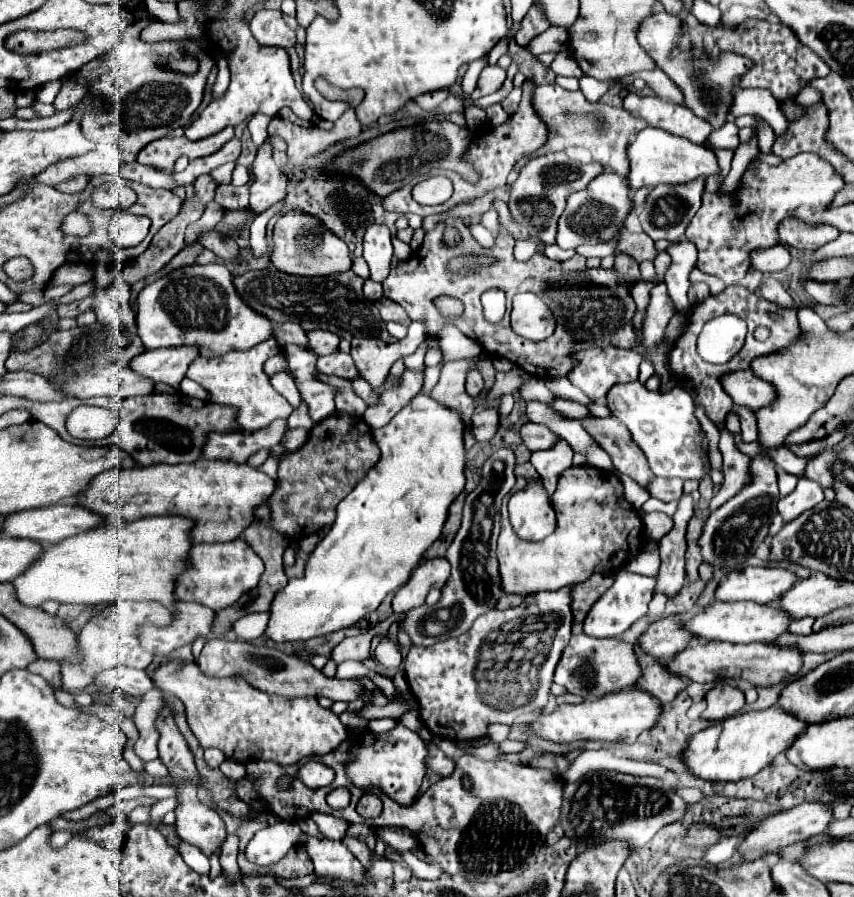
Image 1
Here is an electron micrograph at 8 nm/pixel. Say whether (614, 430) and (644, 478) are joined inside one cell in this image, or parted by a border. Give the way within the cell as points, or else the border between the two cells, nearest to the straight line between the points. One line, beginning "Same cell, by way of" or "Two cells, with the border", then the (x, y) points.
Same cell, by way of (630, 455)

